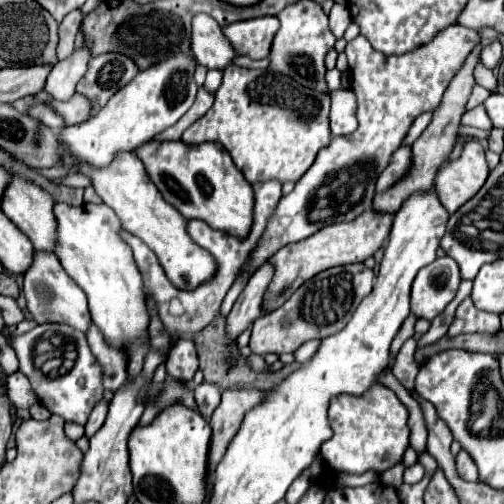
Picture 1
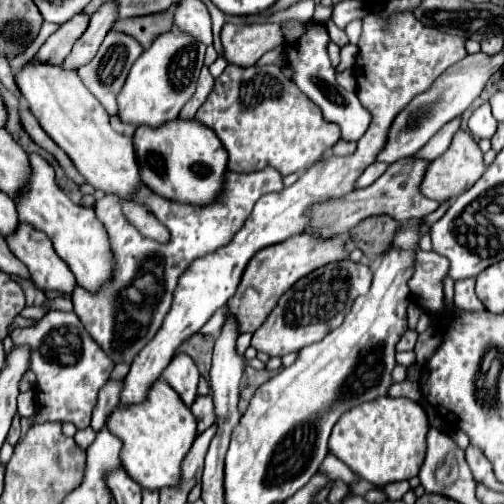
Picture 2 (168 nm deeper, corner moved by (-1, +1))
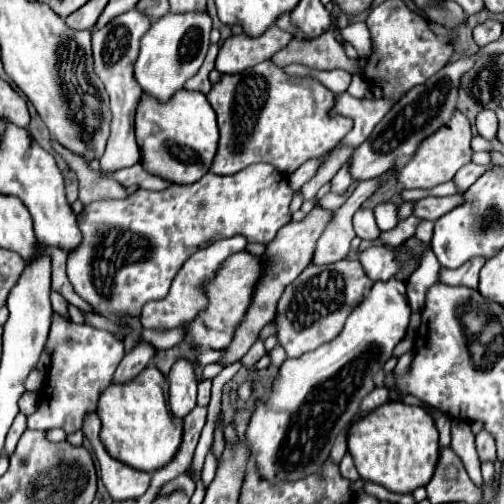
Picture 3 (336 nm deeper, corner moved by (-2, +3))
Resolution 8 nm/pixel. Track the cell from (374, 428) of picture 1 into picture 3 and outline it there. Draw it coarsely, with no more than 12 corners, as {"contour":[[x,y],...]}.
{"contour":[[379,405],[347,429],[361,479],[427,485],[439,433],[423,407]]}

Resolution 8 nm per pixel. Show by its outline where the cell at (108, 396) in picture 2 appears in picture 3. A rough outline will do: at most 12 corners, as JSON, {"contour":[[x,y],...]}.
{"contour":[[141,341],[119,363],[113,383],[135,379],[151,361],[153,347]]}

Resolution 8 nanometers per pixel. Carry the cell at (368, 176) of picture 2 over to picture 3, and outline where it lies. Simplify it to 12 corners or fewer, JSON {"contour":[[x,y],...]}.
{"contour":[[359,181],[351,183],[343,195],[327,193],[321,197],[321,207],[337,209],[355,191]]}

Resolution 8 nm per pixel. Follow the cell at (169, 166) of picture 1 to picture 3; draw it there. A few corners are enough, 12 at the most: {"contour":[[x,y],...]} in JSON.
{"contour":[[203,93],[143,95],[141,165],[173,185],[205,177],[217,153]]}

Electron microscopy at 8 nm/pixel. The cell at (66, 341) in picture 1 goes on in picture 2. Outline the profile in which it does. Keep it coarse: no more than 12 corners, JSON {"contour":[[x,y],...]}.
{"contour":[[76,313],[16,329],[32,347],[32,425],[90,425],[114,361]]}

